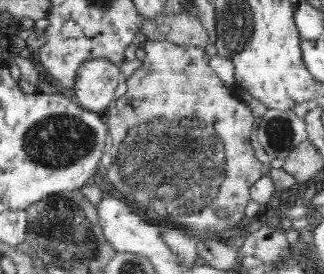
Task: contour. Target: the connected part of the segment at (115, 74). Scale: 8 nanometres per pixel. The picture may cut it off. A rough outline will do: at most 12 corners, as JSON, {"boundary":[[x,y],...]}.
{"boundary":[[105,60],[80,71],[71,96],[83,110],[103,115],[123,77]]}

